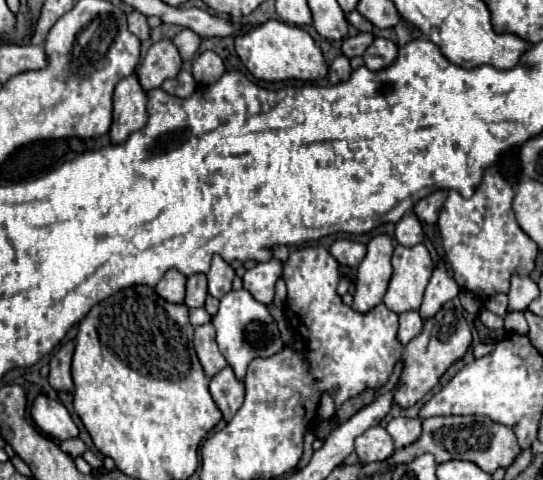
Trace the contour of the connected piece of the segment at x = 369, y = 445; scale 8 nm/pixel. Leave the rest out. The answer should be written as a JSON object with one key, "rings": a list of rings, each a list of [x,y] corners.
{"rings":[[[380,425],[370,427],[360,437],[356,437],[356,455],[360,457],[362,463],[384,461],[394,451],[396,451],[396,447],[394,447],[390,433]]]}

